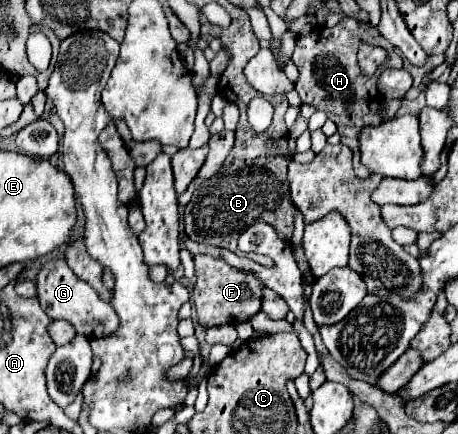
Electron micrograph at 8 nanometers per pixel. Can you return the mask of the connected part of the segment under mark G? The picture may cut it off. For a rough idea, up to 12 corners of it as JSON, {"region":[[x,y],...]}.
{"region":[[65,263],[37,275],[37,299],[77,333],[109,337],[119,317],[111,303]]}

